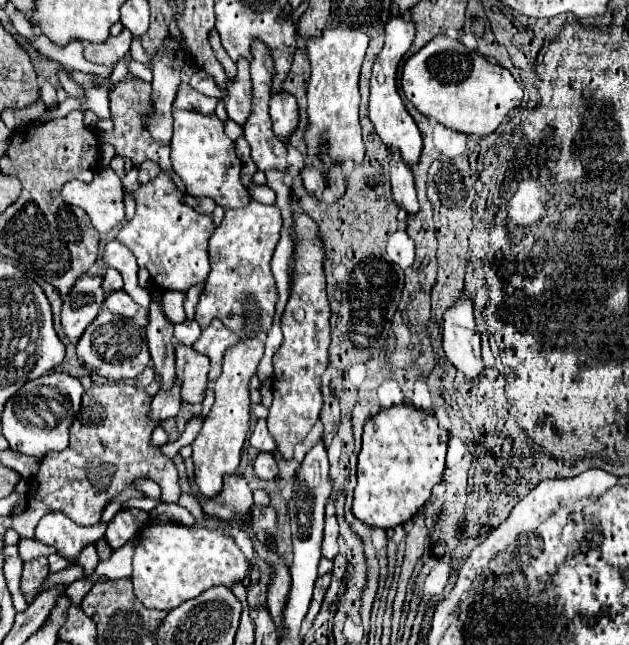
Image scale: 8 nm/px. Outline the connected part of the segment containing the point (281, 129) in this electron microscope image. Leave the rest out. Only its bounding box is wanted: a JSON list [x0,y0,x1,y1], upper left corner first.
[271,92,299,138]

